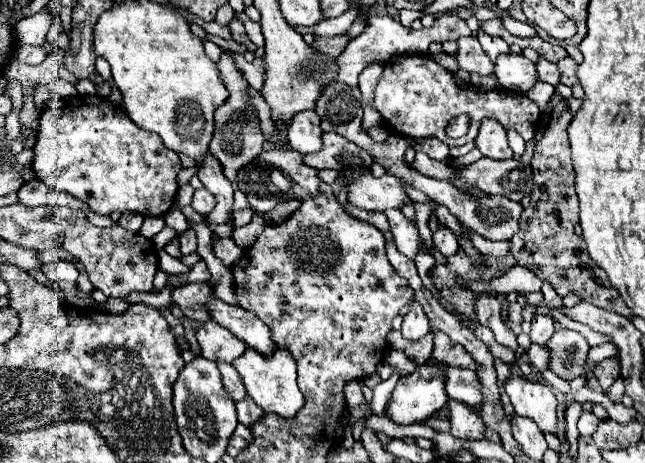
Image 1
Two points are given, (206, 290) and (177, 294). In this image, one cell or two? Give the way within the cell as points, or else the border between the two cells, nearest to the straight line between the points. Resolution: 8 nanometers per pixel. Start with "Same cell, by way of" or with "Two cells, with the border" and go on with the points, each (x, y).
Same cell, by way of (203, 293)

